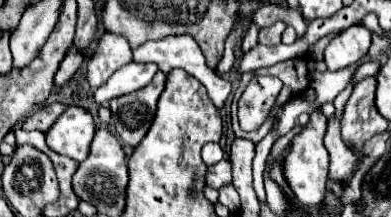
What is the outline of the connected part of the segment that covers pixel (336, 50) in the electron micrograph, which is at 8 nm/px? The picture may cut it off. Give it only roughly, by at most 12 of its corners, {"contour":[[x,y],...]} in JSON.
{"contour":[[351,26],[329,42],[325,64],[341,70],[371,46],[365,26]]}

